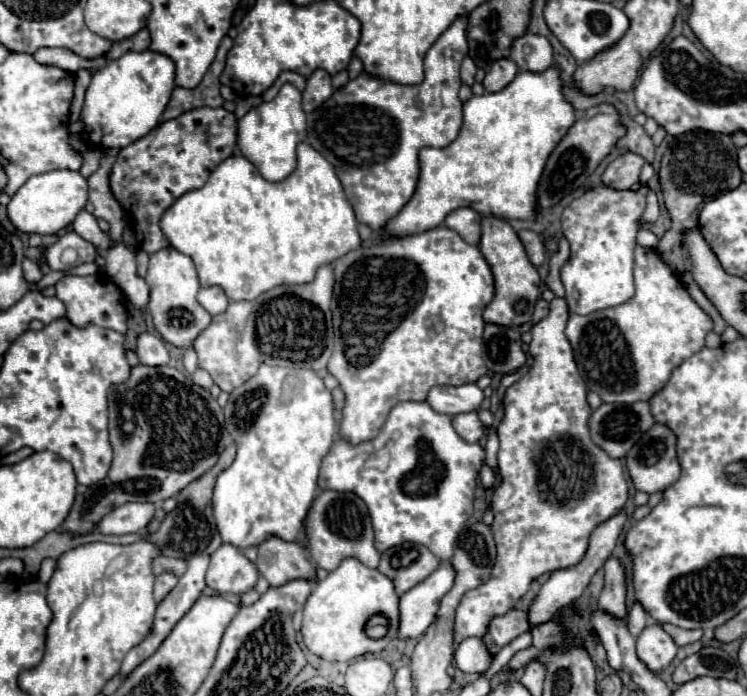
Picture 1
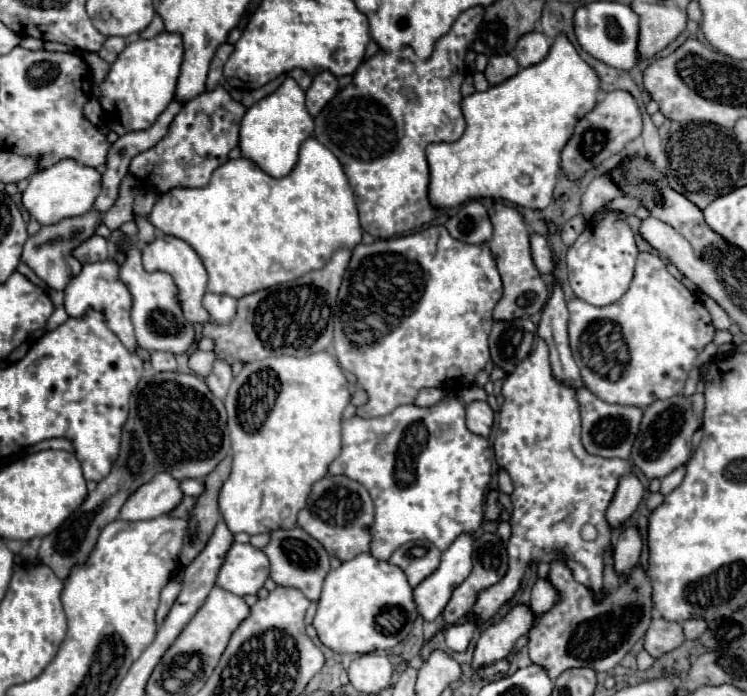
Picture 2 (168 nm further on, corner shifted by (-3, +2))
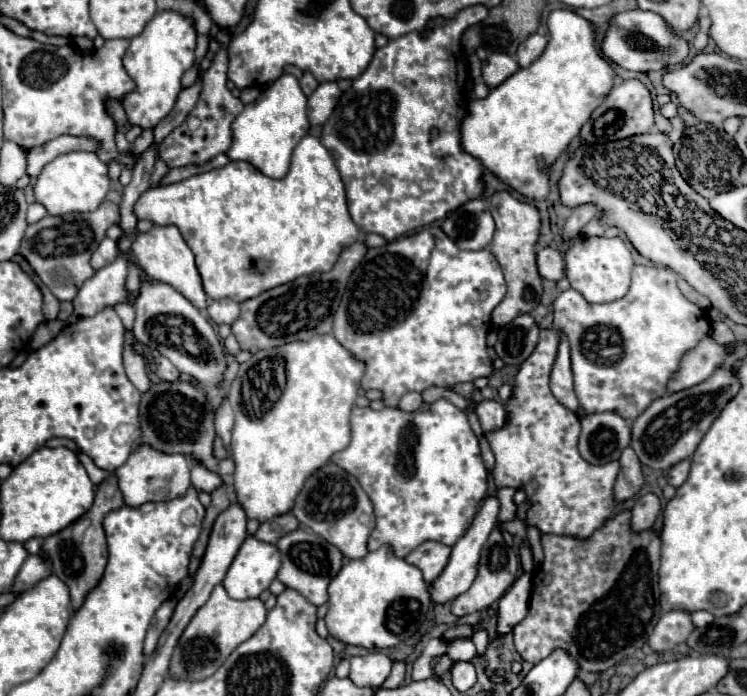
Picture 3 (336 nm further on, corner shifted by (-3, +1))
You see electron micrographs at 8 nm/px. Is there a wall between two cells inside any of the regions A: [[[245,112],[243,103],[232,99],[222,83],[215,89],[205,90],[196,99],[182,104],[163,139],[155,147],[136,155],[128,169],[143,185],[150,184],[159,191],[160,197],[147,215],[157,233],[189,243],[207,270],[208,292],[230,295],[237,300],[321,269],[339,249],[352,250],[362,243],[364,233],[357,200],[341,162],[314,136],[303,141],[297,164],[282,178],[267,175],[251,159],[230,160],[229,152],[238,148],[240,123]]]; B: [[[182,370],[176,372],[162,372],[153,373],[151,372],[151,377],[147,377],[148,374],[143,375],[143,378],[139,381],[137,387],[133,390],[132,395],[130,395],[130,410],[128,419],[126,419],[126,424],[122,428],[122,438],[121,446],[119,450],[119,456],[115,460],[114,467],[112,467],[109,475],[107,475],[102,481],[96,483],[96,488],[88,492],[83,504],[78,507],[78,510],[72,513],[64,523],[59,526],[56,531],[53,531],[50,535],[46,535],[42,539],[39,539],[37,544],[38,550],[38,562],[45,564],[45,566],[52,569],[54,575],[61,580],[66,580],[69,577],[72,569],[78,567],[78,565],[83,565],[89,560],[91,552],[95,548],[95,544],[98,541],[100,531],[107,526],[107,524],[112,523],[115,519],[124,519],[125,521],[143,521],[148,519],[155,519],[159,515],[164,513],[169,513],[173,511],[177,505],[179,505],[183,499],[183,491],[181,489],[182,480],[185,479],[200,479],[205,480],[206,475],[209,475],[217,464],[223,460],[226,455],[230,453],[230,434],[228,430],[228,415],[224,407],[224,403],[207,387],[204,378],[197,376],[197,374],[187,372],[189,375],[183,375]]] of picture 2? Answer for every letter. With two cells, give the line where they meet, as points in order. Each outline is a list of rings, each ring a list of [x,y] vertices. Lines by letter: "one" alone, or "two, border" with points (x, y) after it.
A: two, border (229, 160), (223, 162), (210, 175), (208, 184), (205, 186), (174, 186), (160, 194)
B: two, border (181, 480), (175, 478), (169, 472), (157, 471), (126, 499), (120, 508), (120, 517)

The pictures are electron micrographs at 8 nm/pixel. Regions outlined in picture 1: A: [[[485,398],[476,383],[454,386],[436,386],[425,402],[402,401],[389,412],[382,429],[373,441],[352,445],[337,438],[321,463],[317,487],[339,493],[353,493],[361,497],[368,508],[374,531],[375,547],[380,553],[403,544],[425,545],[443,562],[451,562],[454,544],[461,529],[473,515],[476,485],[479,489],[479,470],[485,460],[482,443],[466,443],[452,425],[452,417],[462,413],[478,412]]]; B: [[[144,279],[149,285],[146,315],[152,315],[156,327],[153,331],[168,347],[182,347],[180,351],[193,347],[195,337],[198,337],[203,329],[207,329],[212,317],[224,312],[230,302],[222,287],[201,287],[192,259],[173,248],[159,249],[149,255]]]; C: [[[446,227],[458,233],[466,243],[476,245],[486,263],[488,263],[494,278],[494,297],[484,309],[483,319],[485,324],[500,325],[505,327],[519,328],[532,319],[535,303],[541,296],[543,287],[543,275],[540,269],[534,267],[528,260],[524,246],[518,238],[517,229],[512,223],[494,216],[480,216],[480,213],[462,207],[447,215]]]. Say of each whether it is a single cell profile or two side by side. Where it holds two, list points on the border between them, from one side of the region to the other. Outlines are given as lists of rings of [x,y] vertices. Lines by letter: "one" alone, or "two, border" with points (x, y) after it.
A: two, border (424, 402), (435, 411), (446, 414), (450, 418)
B: two, border (201, 287), (197, 291), (196, 299), (213, 315)
C: two, border (482, 217), (480, 219), (478, 245)

